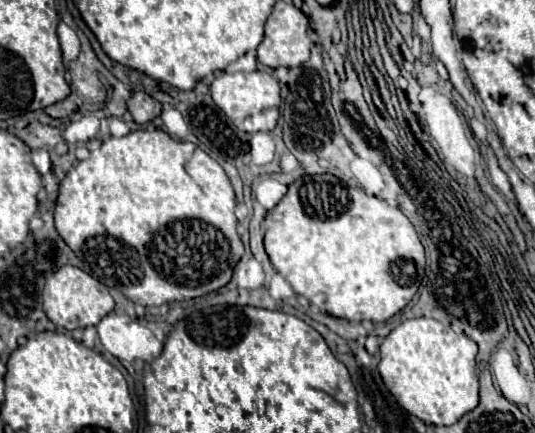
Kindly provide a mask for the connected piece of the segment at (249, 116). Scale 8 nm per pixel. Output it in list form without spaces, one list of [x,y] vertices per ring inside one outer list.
[[[252,71],[252,73],[218,73],[210,85],[210,95],[214,103],[234,121],[234,125],[242,131],[256,133],[256,131],[272,131],[278,115],[280,115],[280,87],[278,81],[264,73],[264,71]]]

